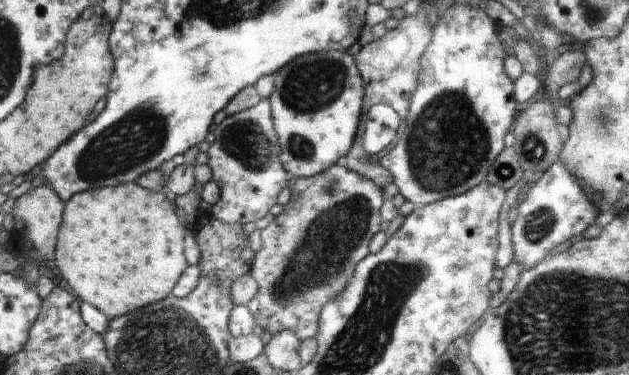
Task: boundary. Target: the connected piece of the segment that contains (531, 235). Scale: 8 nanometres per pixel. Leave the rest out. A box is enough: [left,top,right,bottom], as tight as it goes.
[509,162,598,271]

